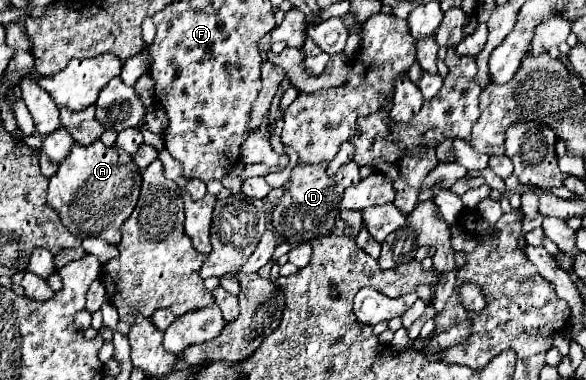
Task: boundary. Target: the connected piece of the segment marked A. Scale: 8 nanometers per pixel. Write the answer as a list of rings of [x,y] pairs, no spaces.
[[[101,140],[89,146],[73,144],[67,158],[59,162],[57,174],[49,180],[47,202],[59,214],[61,224],[79,238],[103,238],[109,244],[121,240],[119,228],[131,216],[141,190],[141,174],[129,154],[107,148]]]

